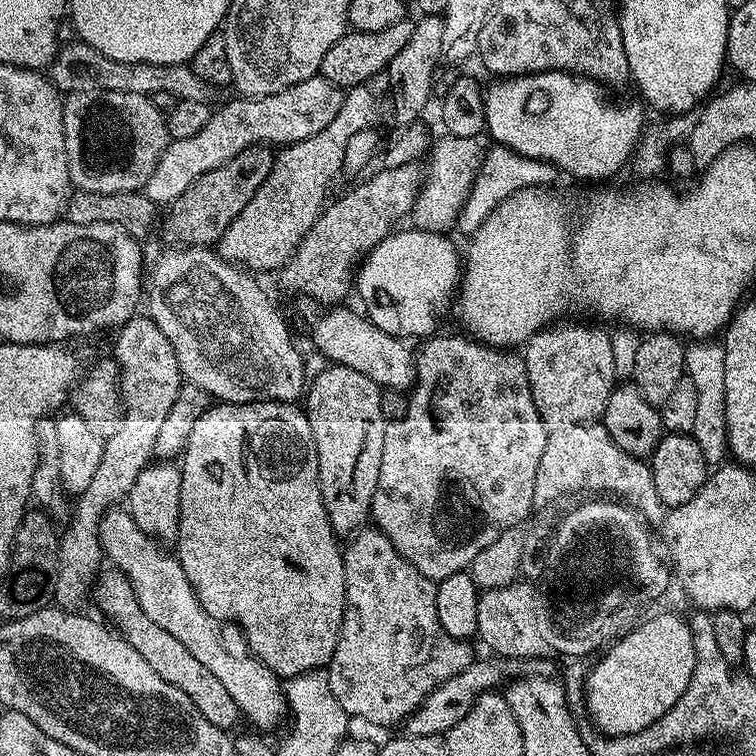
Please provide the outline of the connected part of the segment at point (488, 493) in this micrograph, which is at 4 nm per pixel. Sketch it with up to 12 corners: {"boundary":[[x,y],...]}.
{"boundary":[[415,353],[371,519],[439,582],[534,511],[523,355]]}

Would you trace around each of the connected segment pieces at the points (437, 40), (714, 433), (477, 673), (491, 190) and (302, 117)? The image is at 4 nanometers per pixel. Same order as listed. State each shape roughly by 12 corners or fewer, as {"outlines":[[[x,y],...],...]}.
{"outlines":[[[420,16],[387,66],[392,116],[421,119],[442,64],[440,16]],[[696,338],[684,370],[698,389],[694,430],[709,466],[729,459],[724,346]],[[473,659],[403,721],[418,738],[447,734],[521,661]],[[493,143],[460,211],[477,232],[510,194],[551,185],[557,169]],[[317,74],[235,98],[169,143],[142,191],[171,205],[253,146],[330,126],[345,89]]]}

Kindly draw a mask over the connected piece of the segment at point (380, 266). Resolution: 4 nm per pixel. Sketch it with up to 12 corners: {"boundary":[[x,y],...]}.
{"boundary":[[393,231],[354,292],[386,334],[428,338],[457,295],[462,252]]}

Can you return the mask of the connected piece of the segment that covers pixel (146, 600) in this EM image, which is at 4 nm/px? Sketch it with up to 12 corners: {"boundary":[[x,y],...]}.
{"boundary":[[126,510],[103,555],[142,612],[178,638],[256,730],[289,715],[281,677],[240,627],[200,605],[186,570]]}

